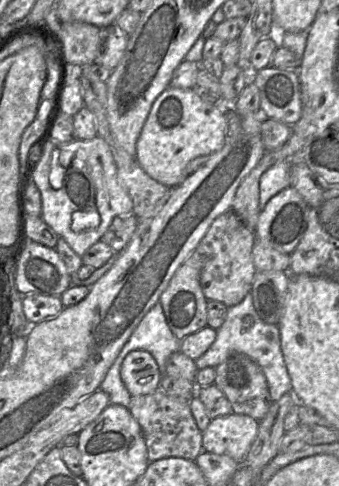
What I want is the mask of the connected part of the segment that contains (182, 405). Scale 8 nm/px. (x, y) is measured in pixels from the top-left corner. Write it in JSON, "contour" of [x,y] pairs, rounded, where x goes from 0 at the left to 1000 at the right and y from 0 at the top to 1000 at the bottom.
{"contour":[[[475,798],[416,815],[386,815],[381,846],[413,874],[442,951],[519,940],[575,949],[599,926],[593,889],[572,864],[560,825],[490,811]]]}

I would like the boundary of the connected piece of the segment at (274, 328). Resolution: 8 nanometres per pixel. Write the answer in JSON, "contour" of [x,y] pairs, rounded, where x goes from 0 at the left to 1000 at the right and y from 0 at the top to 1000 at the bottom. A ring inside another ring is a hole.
{"contour":[[[732,603],[705,626],[673,632],[664,660],[637,681],[640,689],[628,708],[593,735],[575,741],[584,761],[608,755],[637,757],[678,730],[714,726],[737,735],[773,759],[805,827],[826,823],[838,811],[861,805],[861,786],[829,720],[823,675],[817,669],[782,665],[767,656],[749,634],[740,603]],[[729,648],[749,654],[749,669],[735,677],[717,671],[717,654]]]}

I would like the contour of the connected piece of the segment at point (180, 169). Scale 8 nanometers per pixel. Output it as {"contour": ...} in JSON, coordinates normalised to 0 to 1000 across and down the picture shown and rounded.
{"contour":[[[496,179],[454,208],[401,294],[401,329],[422,350],[454,370],[516,385],[549,364],[555,337],[587,321],[605,321],[652,309],[667,292],[670,245],[655,222],[602,210],[575,183]]]}

